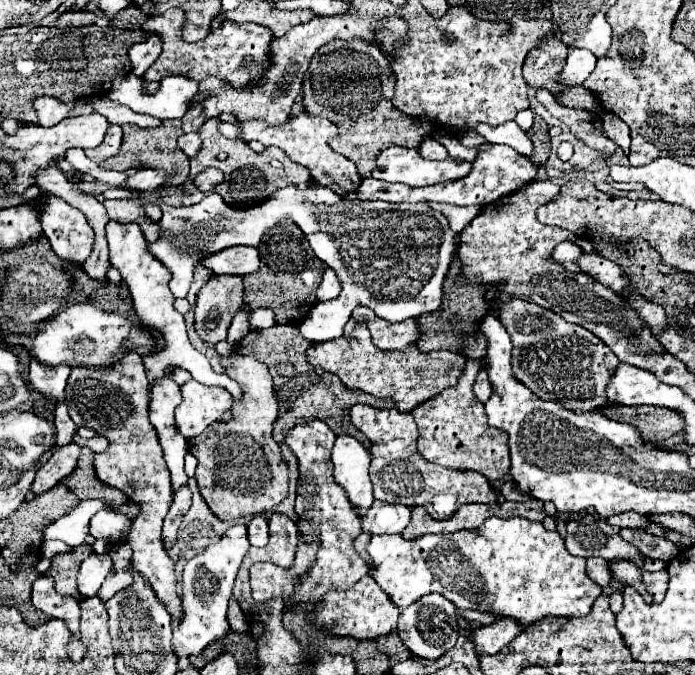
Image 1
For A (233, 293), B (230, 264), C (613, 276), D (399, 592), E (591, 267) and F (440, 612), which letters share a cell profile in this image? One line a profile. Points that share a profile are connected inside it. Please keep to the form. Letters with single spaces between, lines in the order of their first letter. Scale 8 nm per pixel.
A
B
C E
D
F

